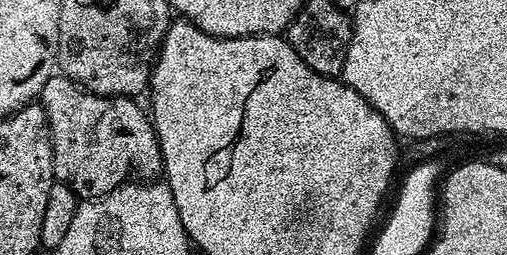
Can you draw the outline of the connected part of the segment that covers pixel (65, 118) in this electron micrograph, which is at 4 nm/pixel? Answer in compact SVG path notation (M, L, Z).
M54 74L43 86L39 103L45 109L51 130L53 147L53 174L56 183L66 184L81 200L97 200L103 194L115 190L130 179L134 172L137 178L153 178L162 171L161 147L157 141L157 131L153 129L150 113L137 105L131 96L100 96L88 92L74 80Z

